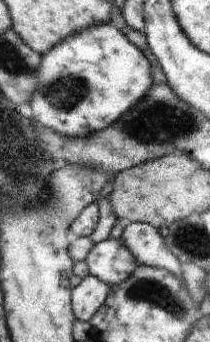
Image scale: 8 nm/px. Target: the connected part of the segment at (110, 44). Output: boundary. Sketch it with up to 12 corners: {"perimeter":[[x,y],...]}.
{"perimeter":[[111,22],[41,56],[26,111],[81,138],[153,84]]}

